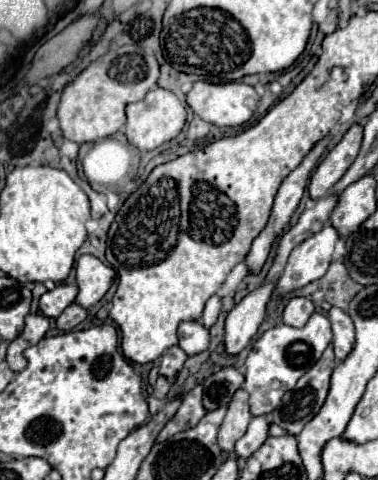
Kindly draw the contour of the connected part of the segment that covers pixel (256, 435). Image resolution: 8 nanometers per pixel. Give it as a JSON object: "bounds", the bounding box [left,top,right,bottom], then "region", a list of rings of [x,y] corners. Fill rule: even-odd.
{"bounds":[234,417,270,461],"region":[[[254,417],[250,421],[244,437],[236,443],[234,451],[236,451],[238,459],[246,461],[254,451],[258,451],[262,447],[262,443],[268,439],[268,429],[270,429],[270,421],[266,417]]]}

